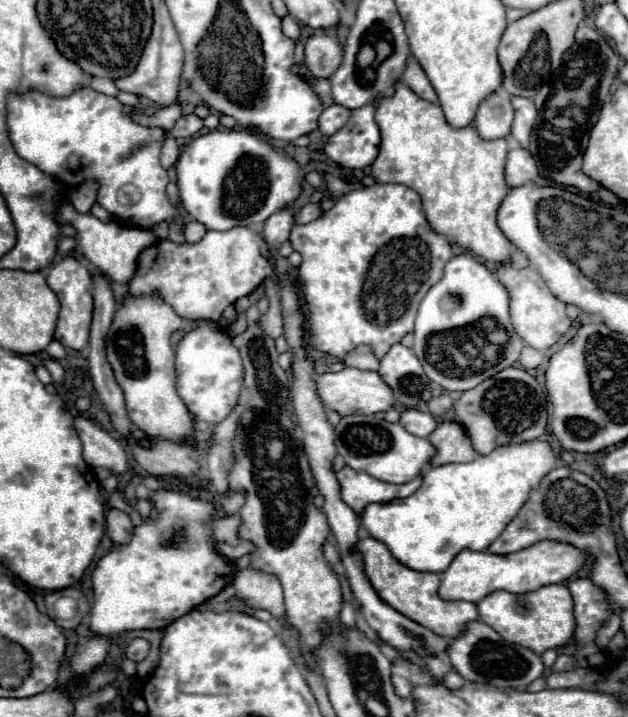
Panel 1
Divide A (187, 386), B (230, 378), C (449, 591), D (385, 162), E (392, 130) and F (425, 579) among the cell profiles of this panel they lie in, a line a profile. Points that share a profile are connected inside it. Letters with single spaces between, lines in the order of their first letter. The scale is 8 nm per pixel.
A B
C
D E
F

